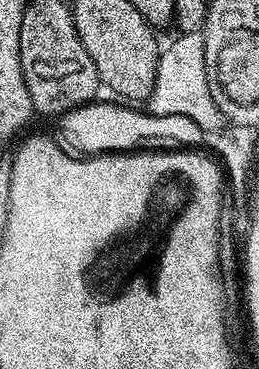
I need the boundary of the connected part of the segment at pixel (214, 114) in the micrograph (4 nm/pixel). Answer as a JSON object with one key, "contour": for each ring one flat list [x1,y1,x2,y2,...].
{"contour":[[186,31,175,37,177,39,160,52,158,73,154,77,154,89,146,100,146,110,156,115,182,114,190,117,205,133,216,131,222,124,222,116,208,84,204,36,200,31]]}

